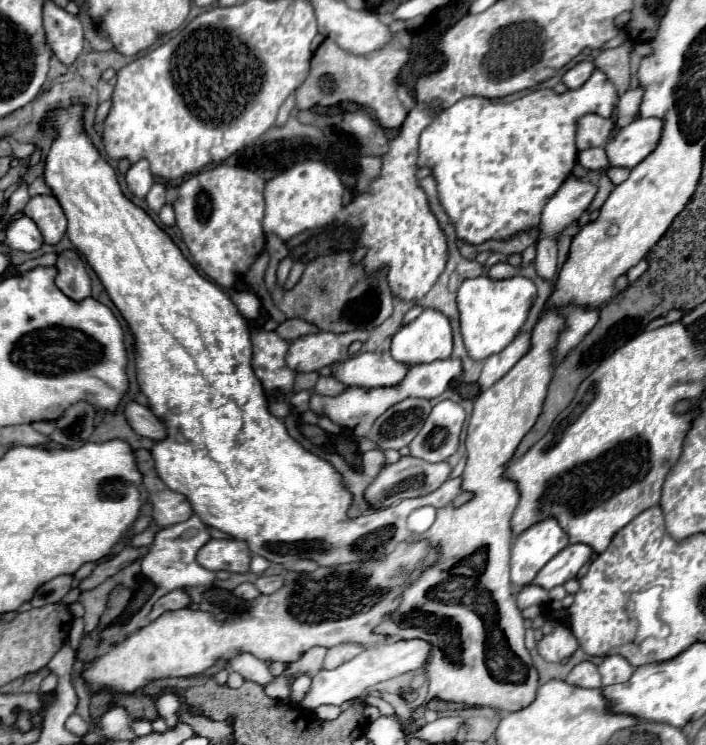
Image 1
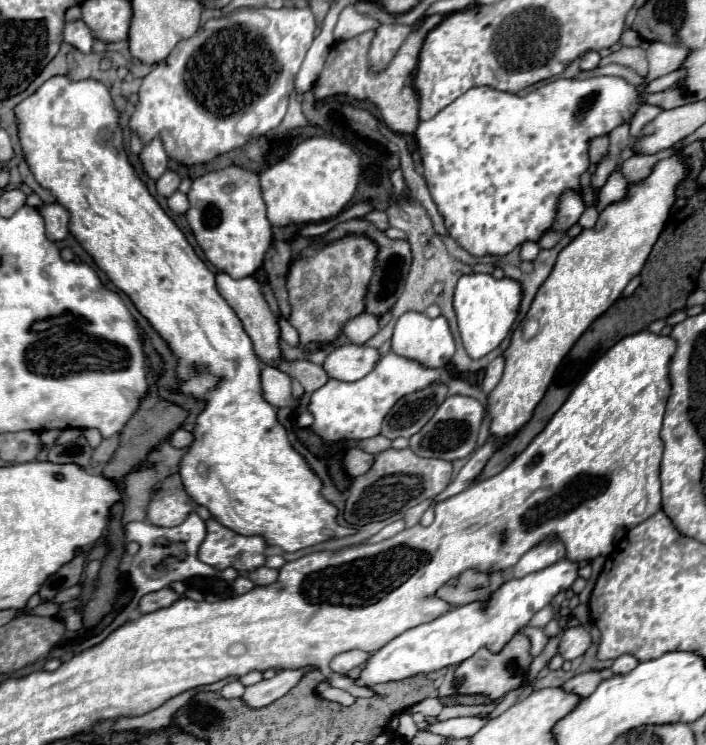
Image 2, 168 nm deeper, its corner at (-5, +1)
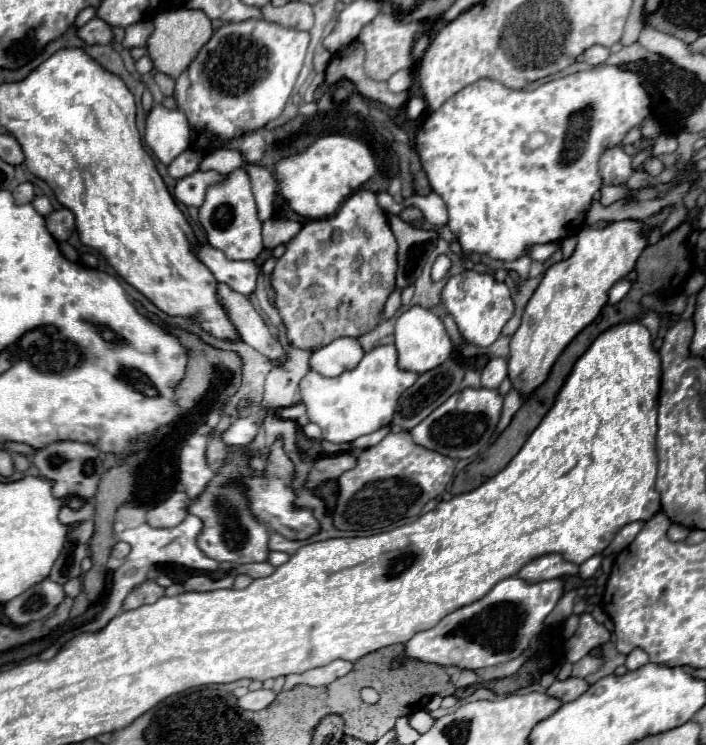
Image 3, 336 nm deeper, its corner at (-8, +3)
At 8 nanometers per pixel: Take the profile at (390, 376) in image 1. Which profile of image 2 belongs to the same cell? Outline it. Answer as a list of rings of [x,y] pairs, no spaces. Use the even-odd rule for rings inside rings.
[[[342,344],[338,348],[332,348],[322,364],[326,374],[336,380],[354,382],[364,378],[378,362],[380,354],[376,348],[370,346],[358,346],[358,344]]]

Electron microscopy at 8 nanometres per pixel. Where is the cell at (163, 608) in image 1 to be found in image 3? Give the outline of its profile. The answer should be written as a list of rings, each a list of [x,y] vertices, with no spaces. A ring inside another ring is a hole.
[[[145,582],[141,586],[137,586],[129,598],[123,604],[123,610],[133,610],[139,608],[143,604],[153,604],[157,602],[161,596],[165,596],[165,588],[161,588],[157,582]]]

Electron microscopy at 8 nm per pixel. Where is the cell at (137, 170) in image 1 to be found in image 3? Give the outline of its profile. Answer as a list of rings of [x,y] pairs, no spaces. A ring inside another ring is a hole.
[[[155,106],[147,116],[145,144],[153,150],[161,164],[171,164],[181,152],[189,148],[191,130],[183,112]]]

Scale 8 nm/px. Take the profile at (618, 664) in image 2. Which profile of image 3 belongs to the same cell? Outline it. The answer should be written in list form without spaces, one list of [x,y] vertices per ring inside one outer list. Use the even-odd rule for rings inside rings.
[[[633,650],[629,656],[627,656],[627,660],[625,660],[625,666],[627,666],[627,670],[637,670],[639,666],[643,666],[645,662],[649,662],[649,656],[643,652],[643,650]]]

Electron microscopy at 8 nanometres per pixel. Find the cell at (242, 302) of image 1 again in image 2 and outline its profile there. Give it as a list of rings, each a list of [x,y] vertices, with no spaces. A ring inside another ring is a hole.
[[[218,272],[216,274],[216,288],[218,292],[224,296],[224,300],[234,308],[236,314],[240,314],[240,320],[244,324],[244,330],[246,334],[250,336],[252,344],[254,344],[254,352],[256,356],[264,362],[264,364],[270,364],[270,366],[278,366],[278,360],[280,360],[280,348],[278,348],[278,338],[280,338],[280,328],[276,324],[276,318],[268,306],[268,302],[264,300],[264,294],[260,292],[260,284],[256,282],[254,276],[246,276],[246,278],[232,278],[230,274],[226,272]]]

